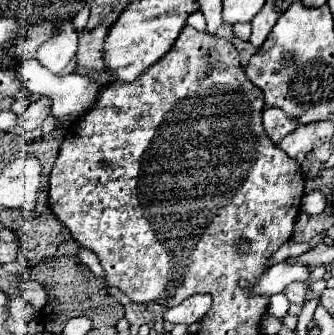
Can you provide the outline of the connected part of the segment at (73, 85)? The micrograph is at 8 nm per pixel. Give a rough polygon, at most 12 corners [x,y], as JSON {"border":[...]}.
{"border":[[37,59],[17,77],[53,99],[53,117],[73,123],[95,103],[99,85],[83,75],[59,77]]}

